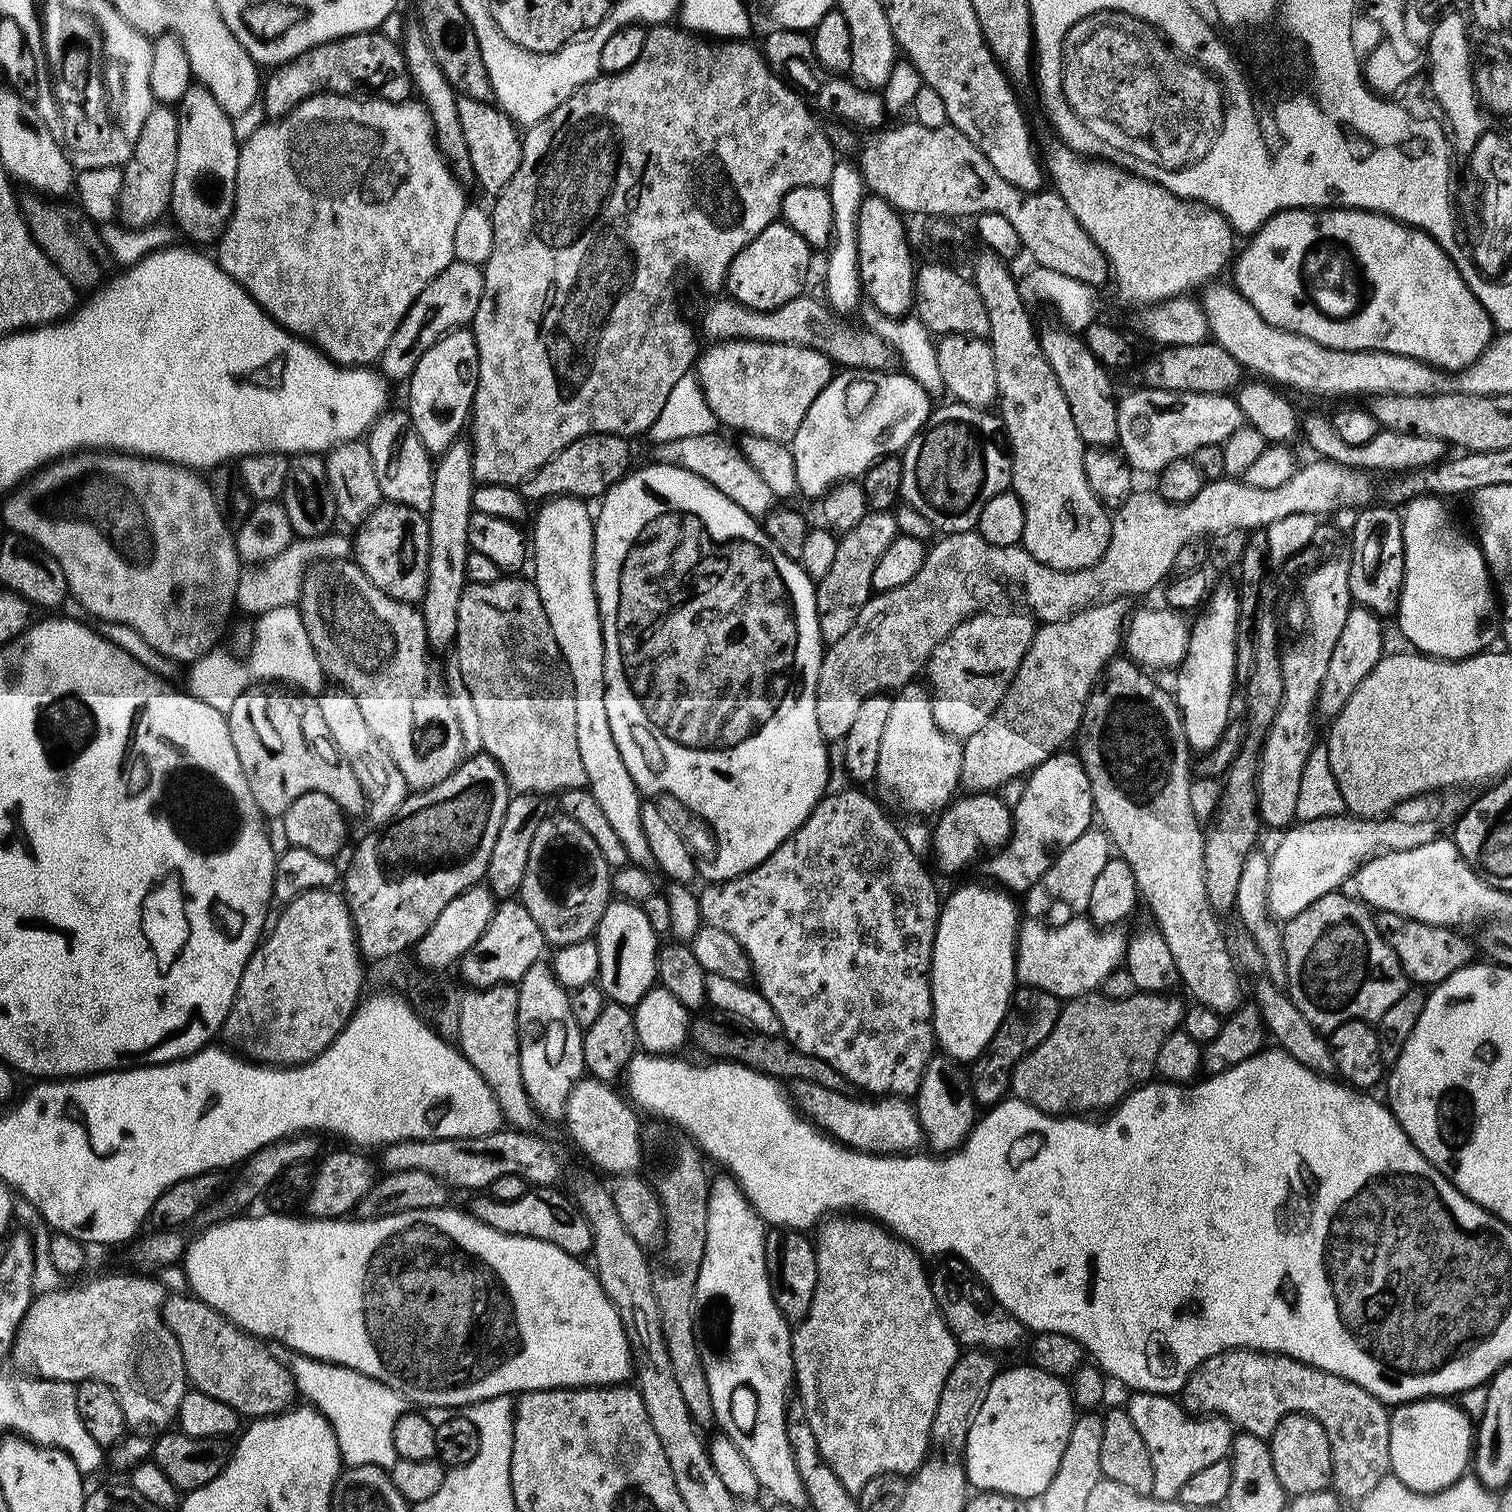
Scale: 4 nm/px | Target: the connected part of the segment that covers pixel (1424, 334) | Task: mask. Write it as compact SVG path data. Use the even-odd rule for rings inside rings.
M1286 208L1275 212L1260 229L1251 233L1249 240L1252 241L1241 252L1239 249L1234 260L1234 268L1236 264L1235 287L1249 300L1250 305L1258 310L1258 314L1266 322L1284 331L1305 336L1316 343L1321 343L1322 346L1332 347L1334 350L1361 352L1370 348L1377 352L1393 352L1425 360L1427 364L1435 364L1436 367L1445 370L1467 368L1488 349L1488 345L1494 339L1492 320L1478 302L1478 298L1474 298L1474 294L1466 286L1462 274L1458 274L1454 262L1449 258L1447 252L1442 250L1442 246L1438 246L1438 242L1433 236L1428 235L1427 232L1423 232L1418 227L1404 224L1400 220L1384 216L1380 212L1368 212L1364 208ZM1311 252L1312 260L1316 263L1316 273L1313 274L1312 281L1308 284L1307 292L1304 289L1304 259Z

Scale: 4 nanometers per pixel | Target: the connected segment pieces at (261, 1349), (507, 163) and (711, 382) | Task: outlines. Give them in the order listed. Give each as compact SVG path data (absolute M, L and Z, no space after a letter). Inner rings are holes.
M169 1295L164 1301L164 1324L174 1334L178 1346L182 1350L184 1369L188 1375L189 1385L202 1394L210 1394L210 1398L218 1398L218 1402L226 1402L235 1412L244 1418L263 1418L278 1416L281 1412L293 1407L298 1393L291 1372L270 1354L265 1341L243 1332L237 1324L232 1324L218 1310L214 1310L206 1302L194 1295Z
M460 98L456 105L458 122L462 122L462 138L466 138L466 150L470 150L472 176L480 183L482 191L489 192L489 197L495 198L518 170L521 133L514 121L505 112L501 112L495 103L480 104L476 100Z
M721 340L712 342L707 345L709 348L699 353L698 359L694 365L694 373L700 383L700 388L704 392L705 400L709 404L710 410L716 415L717 421L721 425L724 424L728 428L737 428L740 434L749 434L751 436L761 436L762 438L770 438L771 440L779 440L781 442L791 442L794 434L798 430L798 426L802 426L802 418L806 418L806 414L810 410L810 406L814 402L814 398L818 398L818 394L830 383L834 375L834 365L823 352L820 352L813 346L805 346L803 344L772 344L766 340Z

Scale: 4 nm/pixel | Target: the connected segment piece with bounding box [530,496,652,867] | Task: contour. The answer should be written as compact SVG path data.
M554 496L550 500L543 501L539 505L540 508L535 509L534 520L536 516L536 525L532 528L532 548L530 544L530 556L532 552L533 560L532 564L536 567L536 575L534 575L534 581L538 590L538 597L542 600L542 606L545 607L546 615L550 620L550 627L554 638L557 639L557 644L561 648L562 658L566 660L566 664L570 668L570 675L574 680L574 693L575 693L575 729L578 734L578 753L581 754L581 760L586 770L586 778L588 779L586 788L595 798L598 806L602 808L603 814L606 814L606 818L611 824L612 829L615 830L616 835L624 844L624 848L627 852L629 861L633 865L640 867L647 867L652 861L652 855L650 854L650 846L646 840L645 831L641 826L641 810L640 805L642 803L642 793L637 788L634 778L630 778L630 770L626 770L626 762L622 762L622 754L618 754L618 746L614 742L614 733L610 731L610 718L606 718L606 690L604 689L604 625L600 620L600 607L596 601L596 587L594 586L594 574L592 573L592 555L594 554L594 534L596 533L596 526L594 523L593 509L588 509L583 499L578 496Z

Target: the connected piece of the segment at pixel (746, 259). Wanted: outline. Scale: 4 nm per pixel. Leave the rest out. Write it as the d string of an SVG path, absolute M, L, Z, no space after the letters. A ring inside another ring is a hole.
M783 222L767 224L748 244L743 245L728 262L726 292L744 308L759 312L773 312L778 306L801 295L800 279L804 276L804 263L810 249L798 242L796 231Z

